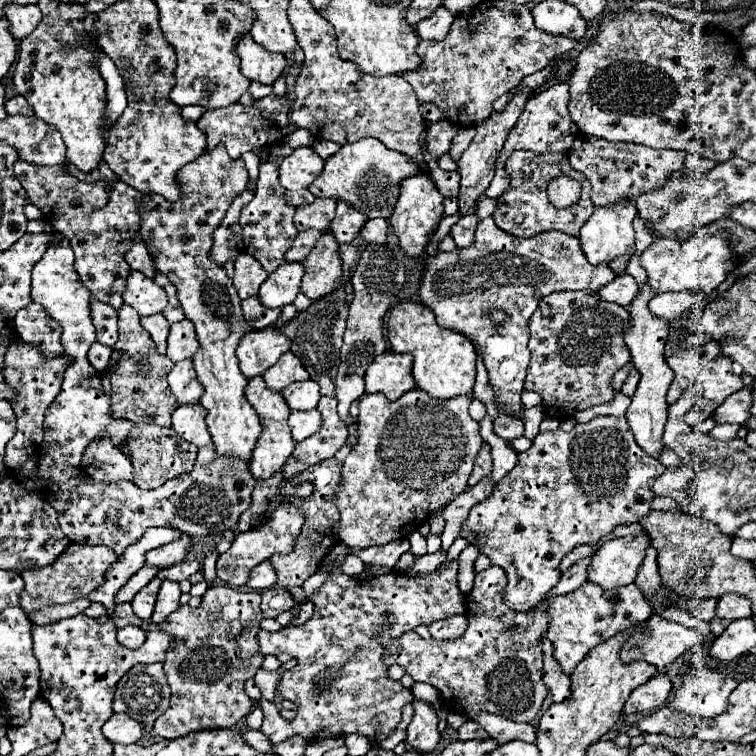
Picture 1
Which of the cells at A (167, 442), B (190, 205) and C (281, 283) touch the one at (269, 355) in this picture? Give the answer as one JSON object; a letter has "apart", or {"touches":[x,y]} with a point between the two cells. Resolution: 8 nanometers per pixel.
{"A":"apart","B":{"touches":[238,359]},"C":"apart"}

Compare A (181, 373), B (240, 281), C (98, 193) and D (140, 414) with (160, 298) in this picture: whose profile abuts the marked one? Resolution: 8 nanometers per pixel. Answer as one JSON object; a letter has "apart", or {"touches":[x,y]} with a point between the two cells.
{"A":"apart","B":"apart","C":{"touches":[125,287]},"D":{"touches":[132,308]}}

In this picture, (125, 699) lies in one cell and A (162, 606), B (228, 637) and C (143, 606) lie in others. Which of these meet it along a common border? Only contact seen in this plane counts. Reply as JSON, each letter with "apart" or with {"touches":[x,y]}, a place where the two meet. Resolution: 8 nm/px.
{"A":"apart","B":{"touches":[169,698]},"C":"apart"}

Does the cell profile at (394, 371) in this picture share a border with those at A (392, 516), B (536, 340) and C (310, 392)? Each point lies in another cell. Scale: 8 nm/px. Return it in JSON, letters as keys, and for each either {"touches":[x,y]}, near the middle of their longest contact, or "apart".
{"A":{"touches":[388,398]},"B":"apart","C":"apart"}

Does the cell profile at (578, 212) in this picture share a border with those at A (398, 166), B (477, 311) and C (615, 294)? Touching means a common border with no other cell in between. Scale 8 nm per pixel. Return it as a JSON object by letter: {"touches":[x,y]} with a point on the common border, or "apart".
{"A":"apart","B":{"touches":[532,235]},"C":"apart"}

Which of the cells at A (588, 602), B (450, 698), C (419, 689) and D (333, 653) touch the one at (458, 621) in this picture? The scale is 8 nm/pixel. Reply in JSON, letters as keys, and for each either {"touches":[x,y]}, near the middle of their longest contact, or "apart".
{"A":"apart","B":{"touches":[454,638]},"C":"apart","D":{"touches":[446,617]}}

